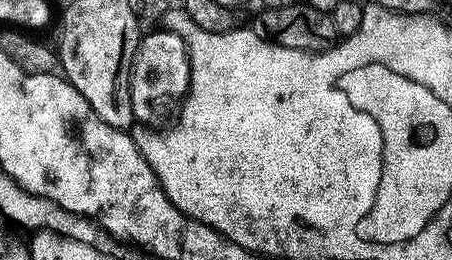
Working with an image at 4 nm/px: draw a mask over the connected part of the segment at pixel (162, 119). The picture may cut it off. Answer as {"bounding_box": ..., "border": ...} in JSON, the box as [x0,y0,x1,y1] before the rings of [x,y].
{"bounding_box":[129,30,191,129],"border":[[[146,30],[142,34],[129,78],[133,118],[138,124],[154,129],[168,124],[178,114],[181,104],[185,102],[185,97],[189,94],[191,70],[191,64],[189,64],[191,56],[184,39],[176,31],[160,30]]]}

